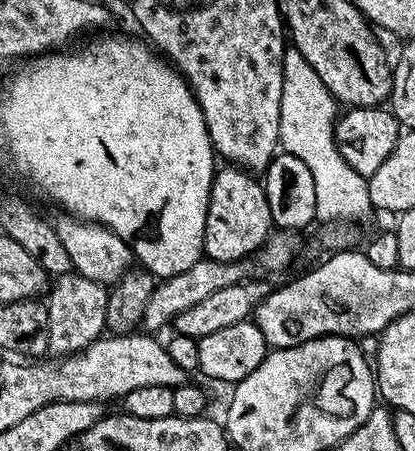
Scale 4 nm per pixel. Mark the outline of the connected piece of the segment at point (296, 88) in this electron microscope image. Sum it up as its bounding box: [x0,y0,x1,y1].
[279,47,373,223]

